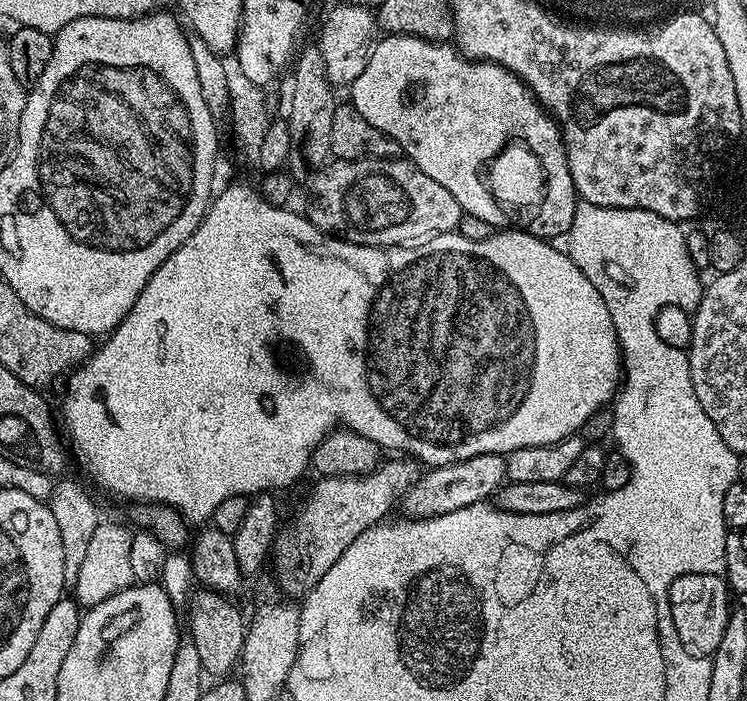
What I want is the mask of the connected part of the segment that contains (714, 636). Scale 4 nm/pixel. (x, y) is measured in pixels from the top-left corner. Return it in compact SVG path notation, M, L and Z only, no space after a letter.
M686 572L677 573L668 588L668 602L671 606L671 620L677 639L699 655L713 655L726 630L731 609L728 608L730 589L719 573Z

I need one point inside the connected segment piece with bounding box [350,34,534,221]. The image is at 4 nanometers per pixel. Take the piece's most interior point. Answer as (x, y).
(440, 108)

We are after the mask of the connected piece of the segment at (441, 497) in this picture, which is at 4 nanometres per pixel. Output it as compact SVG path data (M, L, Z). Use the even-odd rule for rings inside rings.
M501 453L478 454L469 460L459 460L453 464L437 464L429 467L428 472L421 475L412 487L404 493L402 505L409 517L423 518L426 516L441 516L454 510L462 510L466 506L476 506L485 503L493 497L508 480L506 474L506 459Z

